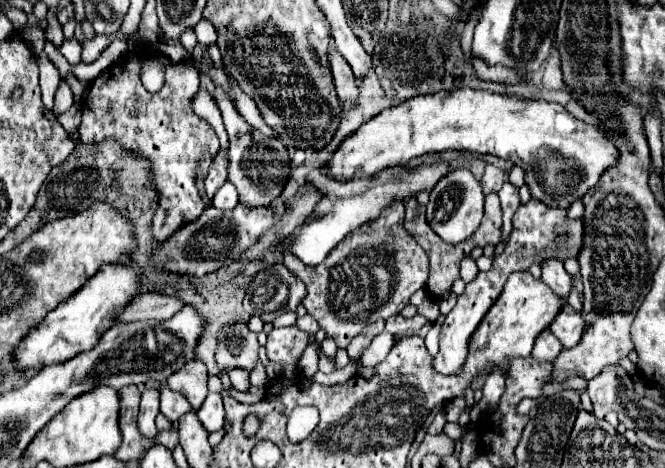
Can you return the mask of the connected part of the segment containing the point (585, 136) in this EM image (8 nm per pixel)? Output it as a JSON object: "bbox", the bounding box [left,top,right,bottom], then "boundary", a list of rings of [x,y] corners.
{"bbox":[320,88,618,208],"boundary":[[[454,88],[428,96],[414,96],[398,106],[382,110],[378,116],[366,120],[356,132],[344,138],[344,142],[332,152],[330,160],[320,170],[334,180],[352,180],[356,172],[376,176],[384,168],[398,164],[406,166],[416,156],[444,150],[470,150],[480,154],[490,152],[498,158],[510,160],[512,164],[526,170],[526,184],[530,184],[532,196],[558,208],[568,208],[576,198],[582,198],[588,188],[598,182],[604,168],[616,164],[618,154],[616,146],[606,136],[602,136],[596,126],[574,118],[562,104],[550,104],[546,100],[520,100],[516,96],[492,94],[488,90]]]}

